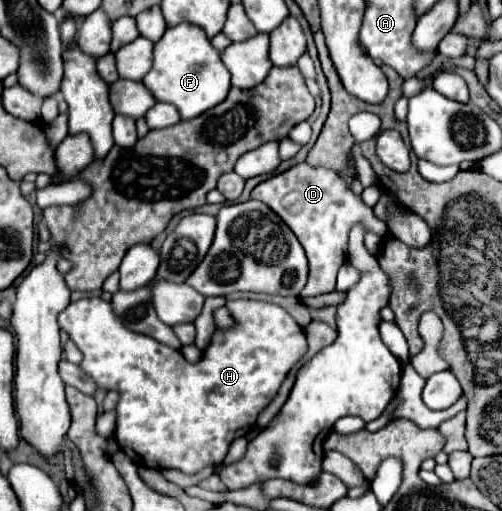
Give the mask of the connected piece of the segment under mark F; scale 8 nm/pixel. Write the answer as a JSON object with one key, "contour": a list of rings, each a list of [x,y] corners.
{"contour":[[[189,23],[169,27],[155,43],[153,69],[143,77],[143,81],[157,101],[175,105],[183,121],[197,117],[213,105],[219,105],[231,87],[229,71],[221,61],[221,51],[213,49],[211,39],[205,37],[201,27]]]}

